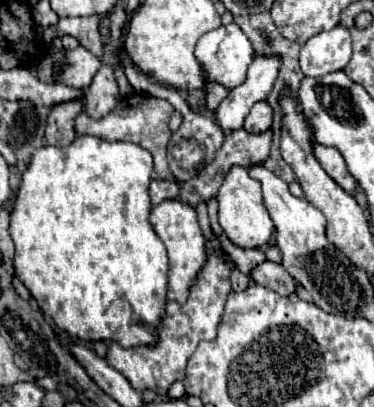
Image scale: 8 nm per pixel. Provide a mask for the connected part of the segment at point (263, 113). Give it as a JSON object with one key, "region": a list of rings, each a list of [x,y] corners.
{"region":[[[257,102],[251,112],[245,118],[245,130],[251,134],[263,134],[269,130],[271,126],[271,118],[273,118],[273,110],[267,102]]]}

